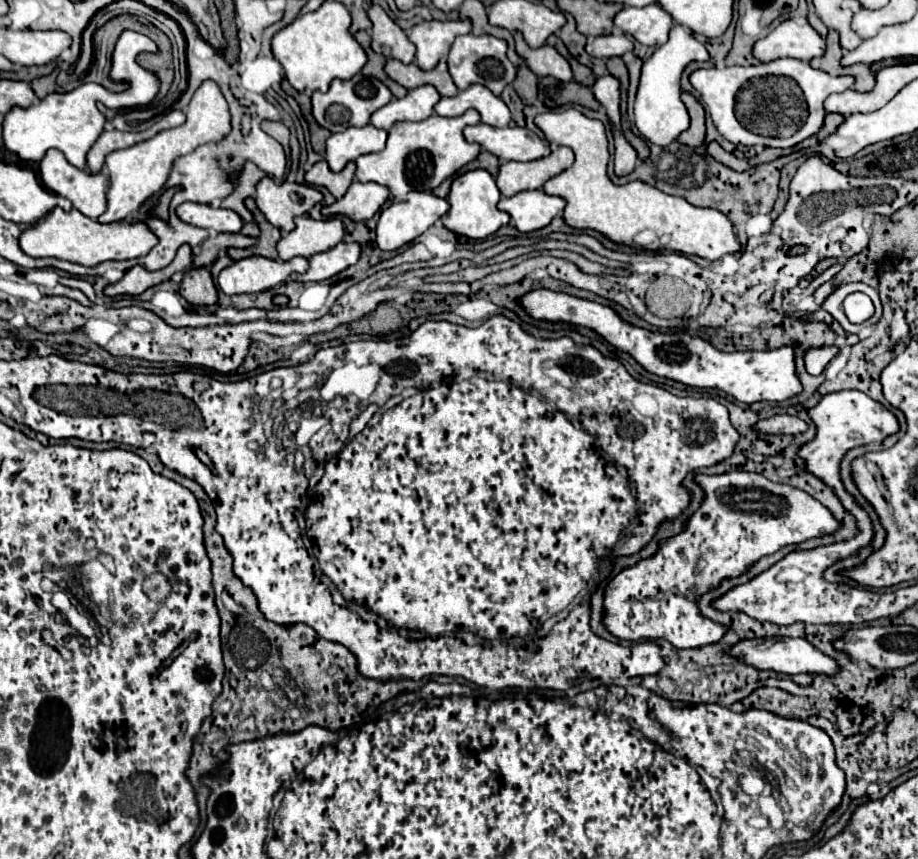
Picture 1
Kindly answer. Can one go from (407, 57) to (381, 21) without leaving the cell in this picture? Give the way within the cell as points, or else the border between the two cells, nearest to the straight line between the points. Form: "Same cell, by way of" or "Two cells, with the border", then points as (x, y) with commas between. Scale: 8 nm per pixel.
Same cell, by way of (399, 37)

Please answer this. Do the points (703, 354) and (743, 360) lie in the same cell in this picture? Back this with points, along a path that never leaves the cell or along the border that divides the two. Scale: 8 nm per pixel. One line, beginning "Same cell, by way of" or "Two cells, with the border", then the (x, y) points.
Same cell, by way of (723, 361)

